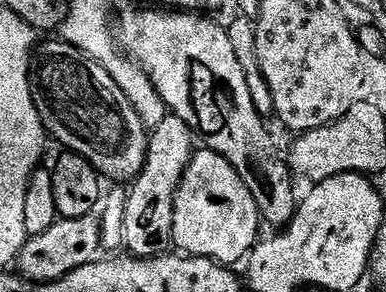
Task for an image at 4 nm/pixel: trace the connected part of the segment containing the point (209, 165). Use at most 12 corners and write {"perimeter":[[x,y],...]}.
{"perimeter":[[195,151],[174,194],[170,240],[222,262],[259,239],[237,170]]}

